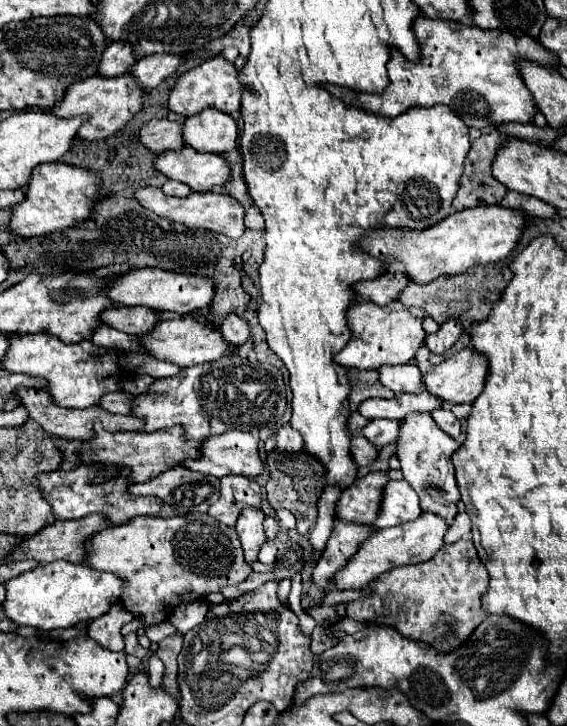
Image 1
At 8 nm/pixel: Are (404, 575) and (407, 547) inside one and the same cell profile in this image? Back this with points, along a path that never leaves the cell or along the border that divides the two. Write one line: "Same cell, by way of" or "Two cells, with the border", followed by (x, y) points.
Two cells, with the border (369, 586), (371, 582), (375, 582), (379, 575), (389, 572), (391, 569), (430, 561), (445, 544)

